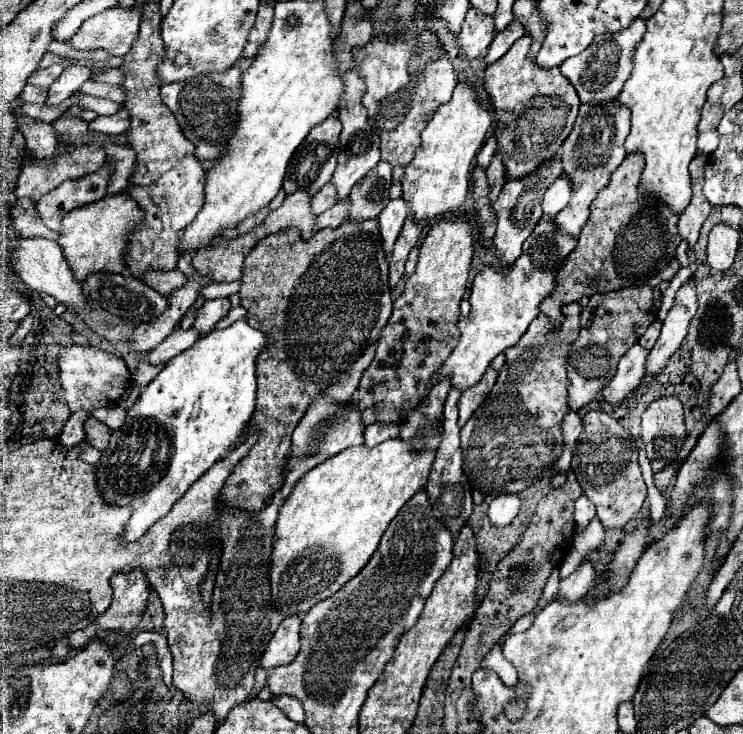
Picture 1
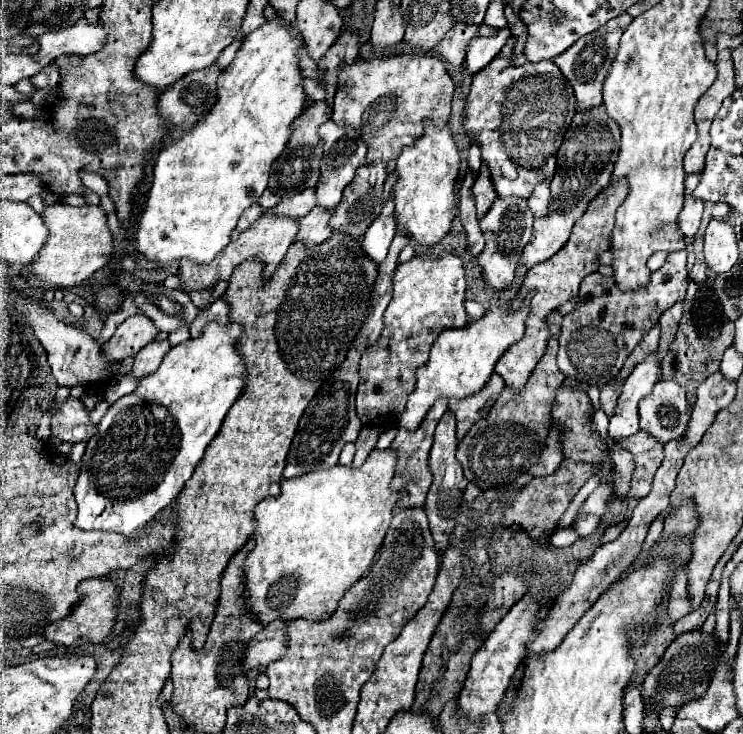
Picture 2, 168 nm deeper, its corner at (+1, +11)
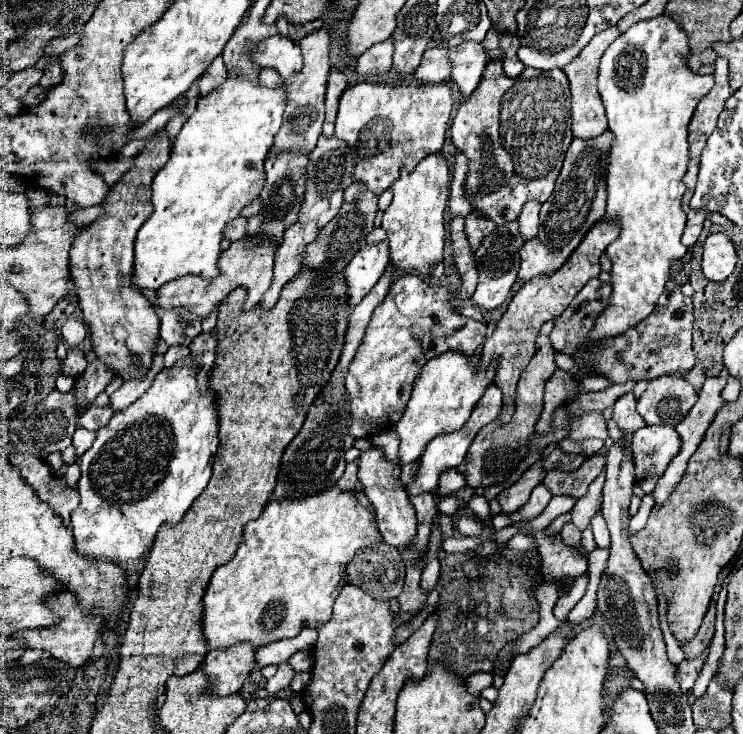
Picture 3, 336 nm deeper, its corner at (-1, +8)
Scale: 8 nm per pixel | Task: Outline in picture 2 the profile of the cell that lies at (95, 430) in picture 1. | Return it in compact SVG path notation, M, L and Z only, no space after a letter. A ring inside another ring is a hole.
M69 397L63 405L59 405L59 409L55 411L53 419L51 419L51 433L63 441L69 441L71 437L71 429L79 427L79 425L91 425L89 419L89 411L85 409L85 405L81 403L81 399Z

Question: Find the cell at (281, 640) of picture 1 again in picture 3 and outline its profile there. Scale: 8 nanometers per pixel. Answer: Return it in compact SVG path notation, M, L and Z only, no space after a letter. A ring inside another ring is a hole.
M235 644L231 648L209 650L201 670L209 678L207 692L229 696L239 692L245 678L255 670L255 650L249 644Z

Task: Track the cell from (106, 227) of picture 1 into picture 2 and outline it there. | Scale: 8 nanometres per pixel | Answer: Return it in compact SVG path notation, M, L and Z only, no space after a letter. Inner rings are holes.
M59 201L45 209L43 221L49 229L47 245L41 249L37 265L33 265L31 269L25 269L37 275L43 281L43 287L57 289L57 287L81 285L83 281L91 279L95 271L99 271L111 261L115 243L107 227L107 215L101 205L73 207Z

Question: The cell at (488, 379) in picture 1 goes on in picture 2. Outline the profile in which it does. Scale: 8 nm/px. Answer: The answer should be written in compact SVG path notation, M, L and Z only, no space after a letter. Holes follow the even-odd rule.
M493 373L491 379L487 381L487 385L479 393L475 393L471 397L463 397L463 399L449 399L449 411L453 411L455 419L457 419L457 439L461 439L463 433L467 433L467 429L475 421L485 417L485 413L495 403L495 399L499 397L503 387L505 387L503 377Z

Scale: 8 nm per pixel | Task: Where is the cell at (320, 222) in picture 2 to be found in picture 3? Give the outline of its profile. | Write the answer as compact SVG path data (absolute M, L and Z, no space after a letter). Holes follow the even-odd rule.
M295 222L291 228L285 230L285 240L275 254L273 282L271 288L263 294L259 308L273 308L277 304L281 288L297 274L297 260L301 260L301 252L305 250L305 244L313 242L317 234L319 234L317 224Z

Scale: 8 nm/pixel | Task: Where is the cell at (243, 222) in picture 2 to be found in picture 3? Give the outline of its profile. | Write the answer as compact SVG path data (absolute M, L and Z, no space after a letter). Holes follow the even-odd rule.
M237 216L235 220L231 220L225 230L223 230L223 238L231 240L231 242L237 242L237 240L243 240L245 238L245 218L243 216Z

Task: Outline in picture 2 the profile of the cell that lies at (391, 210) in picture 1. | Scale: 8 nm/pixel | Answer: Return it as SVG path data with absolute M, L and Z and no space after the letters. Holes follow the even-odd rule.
M395 215L391 217L377 217L367 233L363 235L363 249L365 253L375 261L381 263L389 251L389 245L393 241L397 233L397 223L395 223Z

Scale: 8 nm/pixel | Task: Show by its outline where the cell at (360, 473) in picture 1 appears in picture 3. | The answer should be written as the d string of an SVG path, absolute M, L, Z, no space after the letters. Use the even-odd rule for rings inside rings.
M329 488L313 500L297 500L297 504L269 502L263 514L249 522L243 530L243 540L231 562L219 566L203 596L203 638L209 648L229 648L239 642L249 642L253 648L293 638L303 628L319 628L329 622L333 602L345 586L345 568L361 546L381 540L373 514L355 500L355 492ZM299 580L305 580L307 590L299 590Z

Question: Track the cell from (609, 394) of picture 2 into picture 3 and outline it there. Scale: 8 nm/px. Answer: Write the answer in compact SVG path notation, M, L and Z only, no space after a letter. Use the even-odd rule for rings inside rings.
M629 392L629 394L621 396L621 398L615 402L615 406L613 406L613 420L615 420L617 426L619 426L621 430L625 430L627 434L633 434L633 432L637 432L637 430L641 430L641 428L647 426L645 420L643 420L643 418L639 416L639 412L635 410L635 404L637 404L637 400L635 400L633 392Z

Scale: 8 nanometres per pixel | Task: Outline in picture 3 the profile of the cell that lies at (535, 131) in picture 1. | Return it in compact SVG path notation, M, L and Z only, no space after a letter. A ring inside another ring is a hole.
M491 60L485 66L479 86L461 104L451 124L451 142L459 152L463 152L469 158L465 192L471 200L473 212L477 212L483 218L491 218L497 226L503 226L517 218L517 212L521 212L527 200L537 200L543 204L551 196L555 180L563 166L565 152L573 140L569 108L571 108L571 92L569 92L569 80L563 70L541 72L525 68L521 76L509 80L503 74L501 60ZM495 170L499 170L503 176L495 176Z

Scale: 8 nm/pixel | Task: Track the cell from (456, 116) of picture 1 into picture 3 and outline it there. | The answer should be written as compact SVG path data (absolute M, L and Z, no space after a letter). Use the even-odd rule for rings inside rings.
M437 152L421 160L413 172L401 172L399 180L393 184L391 190L393 190L393 202L383 214L383 228L389 240L391 264L397 270L407 270L421 278L427 278L431 276L431 270L443 260L443 244L445 244L445 220L443 218L445 218L447 200L449 200L449 168L447 168L445 156Z

